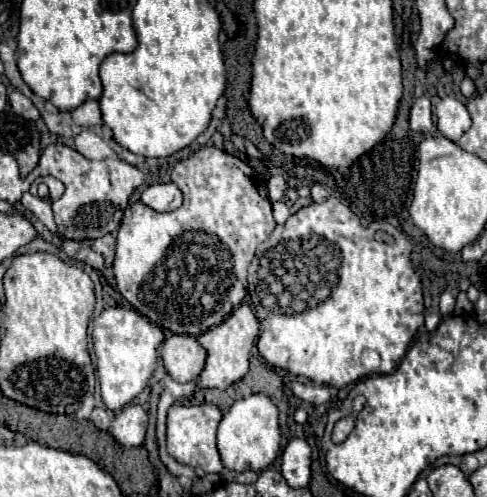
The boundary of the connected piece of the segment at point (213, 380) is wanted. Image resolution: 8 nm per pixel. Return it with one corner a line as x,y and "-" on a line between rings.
242,304
222,324
200,334
198,342
208,350
208,360
198,378
198,384
202,388
228,388
230,384
238,382
248,372
248,358
254,342
258,340
258,332
260,332
260,320
256,318
256,314
248,304

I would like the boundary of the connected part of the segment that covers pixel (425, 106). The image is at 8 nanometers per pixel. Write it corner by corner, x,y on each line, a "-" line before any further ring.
416,98
410,108
410,128
414,132
430,132
434,128
432,122
432,110
428,98

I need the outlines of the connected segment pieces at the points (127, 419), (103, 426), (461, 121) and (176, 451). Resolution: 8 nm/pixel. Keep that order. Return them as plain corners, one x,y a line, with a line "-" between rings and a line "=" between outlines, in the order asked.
130,404
122,408
120,414
116,414
112,422
112,436
122,446
142,446
146,426
148,426
148,414
144,412
144,408
138,404
=
94,408
90,420
92,420
92,422
96,424
96,428
100,428
100,430
108,430
108,428
110,428
110,416
108,416
108,412
106,412
104,408
=
444,96
436,106
436,118
438,118
438,130
456,142
468,128
470,128
470,114
466,106
456,100
454,96
=
174,404
168,410
168,452
192,468
202,468
204,472
220,472
222,460
216,450
216,428
222,420
222,412
212,404
182,406

